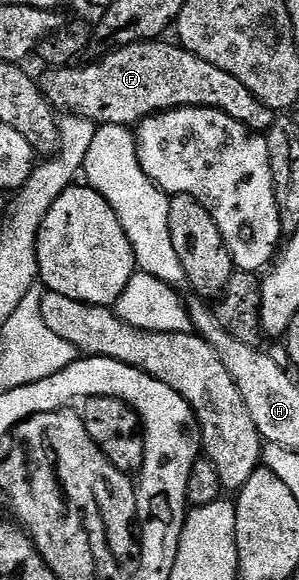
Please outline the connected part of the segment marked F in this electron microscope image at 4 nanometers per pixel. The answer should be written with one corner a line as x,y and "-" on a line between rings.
167,41
129,44
125,48
102,55
98,59
100,62
91,62
87,67
83,67
83,64
72,64
66,68
52,69
41,78
41,89
52,106
67,114
76,114
78,118
87,118
99,126
131,128
144,122
150,114
163,114
167,110
180,110
186,106
220,110
225,112
225,116
233,116
233,120
256,132
265,132
275,123
277,112
261,104
261,100
257,100
257,96
253,96
253,92
249,92
249,88
245,88
245,84
241,84
237,76
229,76
229,72
213,68
209,60
201,60
174,41

